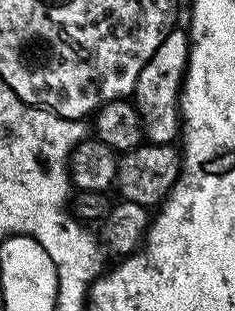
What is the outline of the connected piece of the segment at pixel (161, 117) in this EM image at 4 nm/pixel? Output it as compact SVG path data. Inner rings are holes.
M172 28L157 44L157 52L149 56L149 64L141 68L133 101L143 121L143 132L147 142L153 144L172 144L181 134L181 115L179 113L179 91L183 88L183 77L187 74L187 57L191 51L191 39L186 29Z

